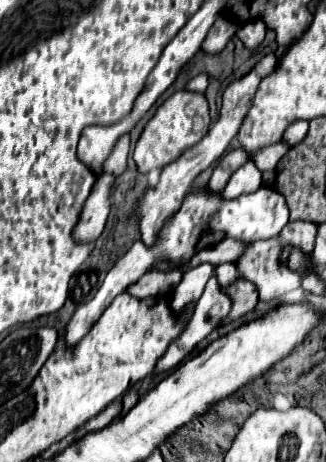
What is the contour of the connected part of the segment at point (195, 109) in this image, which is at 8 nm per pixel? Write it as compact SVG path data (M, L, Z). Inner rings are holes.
M179 90L173 96L169 96L159 110L155 112L155 116L149 120L149 124L145 126L133 158L135 164L139 168L139 172L147 174L153 168L163 168L165 164L169 164L171 160L179 158L179 154L197 144L208 132L211 118L209 115L209 105L205 94L201 92L189 92L189 90Z

